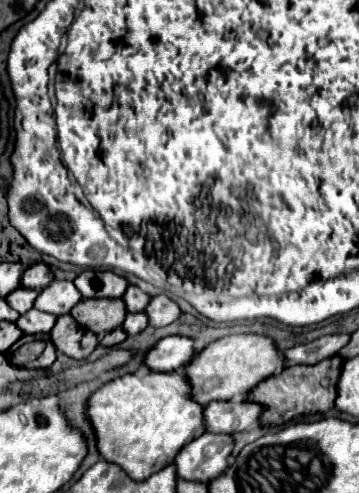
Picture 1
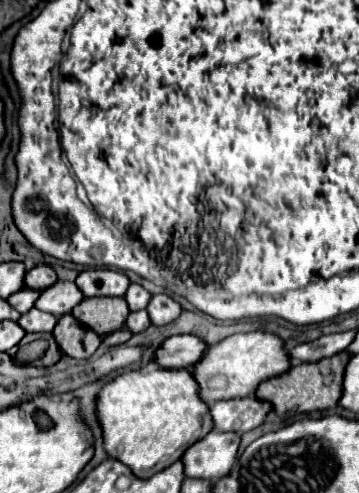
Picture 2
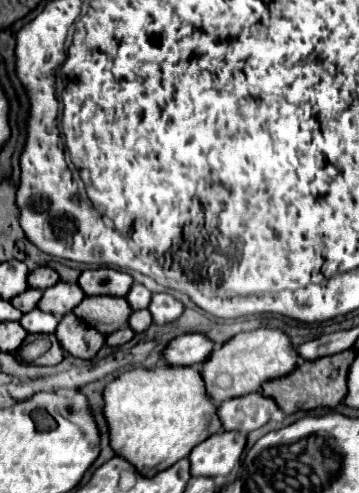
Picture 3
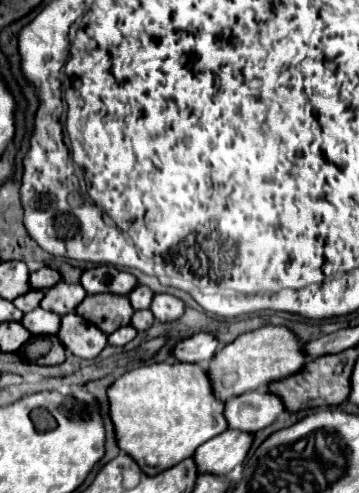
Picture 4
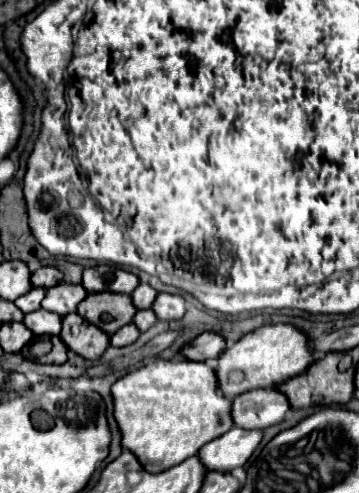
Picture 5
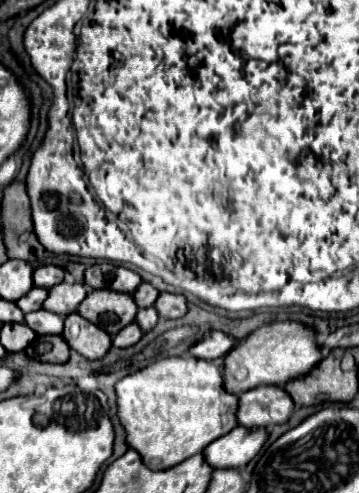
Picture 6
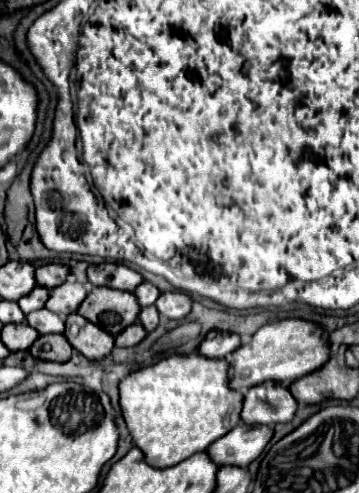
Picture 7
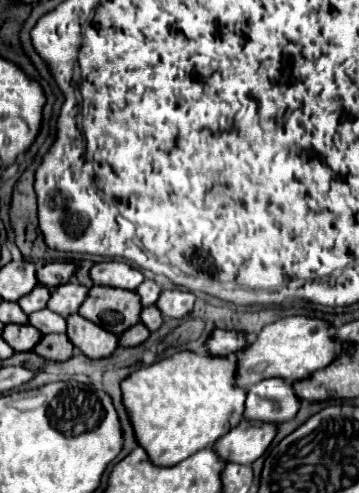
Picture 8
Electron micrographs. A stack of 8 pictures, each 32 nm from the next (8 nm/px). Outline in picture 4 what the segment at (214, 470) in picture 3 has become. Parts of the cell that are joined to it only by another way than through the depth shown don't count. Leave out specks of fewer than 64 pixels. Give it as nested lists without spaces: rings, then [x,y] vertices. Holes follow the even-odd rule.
[[[226,430],[220,436],[206,440],[196,448],[192,458],[200,474],[216,472],[216,476],[226,476],[234,466],[242,464],[252,448],[252,434],[240,430]]]

